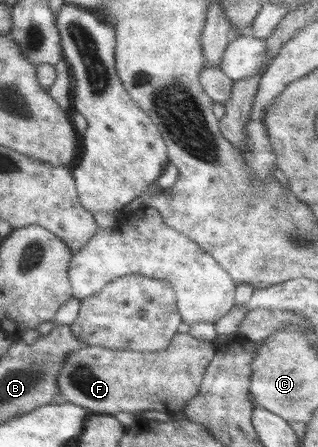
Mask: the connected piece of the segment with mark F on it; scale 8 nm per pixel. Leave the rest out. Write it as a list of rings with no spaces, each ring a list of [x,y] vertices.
[[[189,332],[176,333],[169,346],[160,352],[120,351],[107,347],[86,346],[70,352],[57,375],[60,400],[85,407],[94,414],[134,413],[134,411],[181,411],[187,401],[199,393],[203,375],[208,364],[213,360],[216,349],[212,342],[192,337]]]

